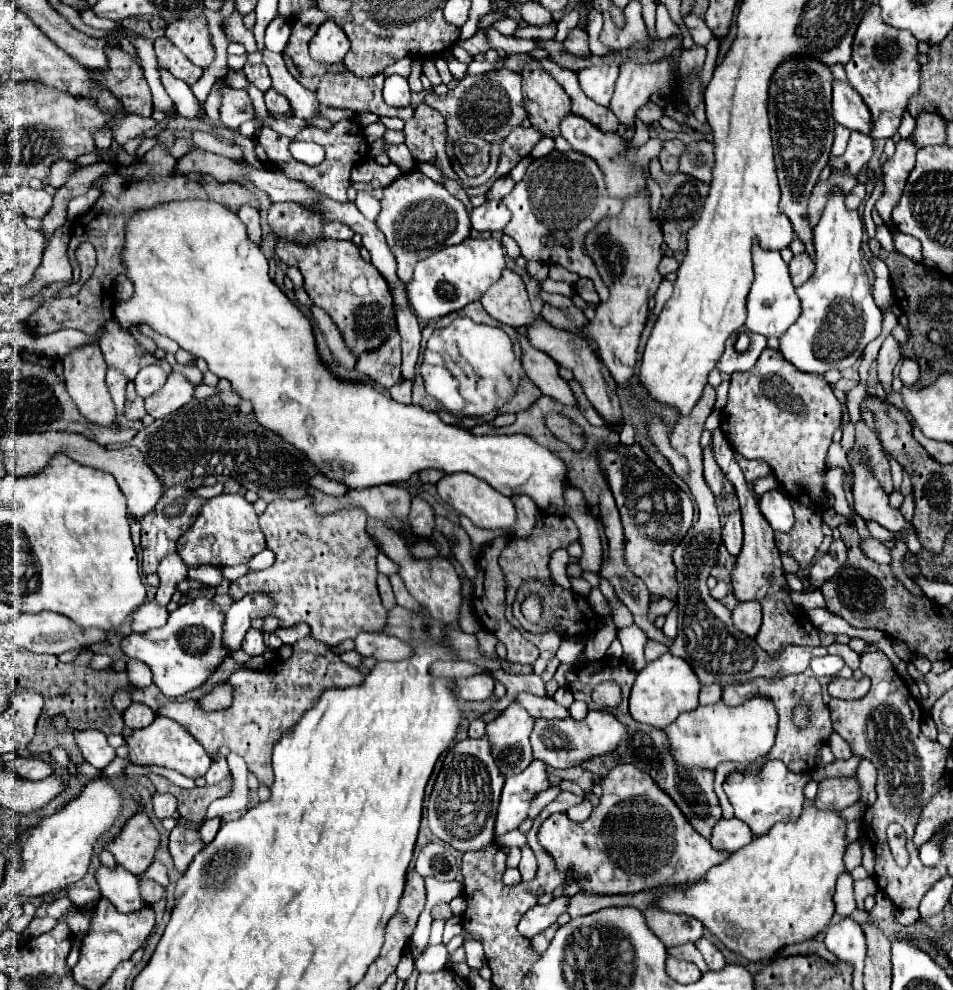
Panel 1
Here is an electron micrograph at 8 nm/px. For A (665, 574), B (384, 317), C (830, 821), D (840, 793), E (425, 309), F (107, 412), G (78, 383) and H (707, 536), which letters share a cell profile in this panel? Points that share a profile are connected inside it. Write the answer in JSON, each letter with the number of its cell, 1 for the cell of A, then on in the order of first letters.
{"A":1,"B":2,"C":3,"D":4,"E":5,"F":6,"G":6,"H":7}

